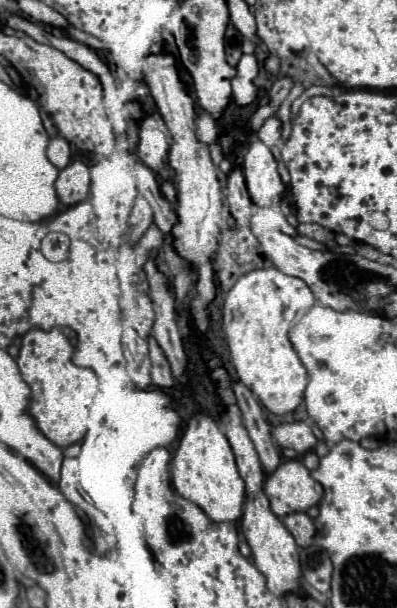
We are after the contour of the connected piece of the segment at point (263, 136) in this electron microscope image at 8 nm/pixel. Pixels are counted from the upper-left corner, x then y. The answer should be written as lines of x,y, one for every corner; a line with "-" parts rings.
270,116
264,126
258,130
258,138
266,144
266,146
274,146
280,140
280,132
282,132
282,122
276,116

